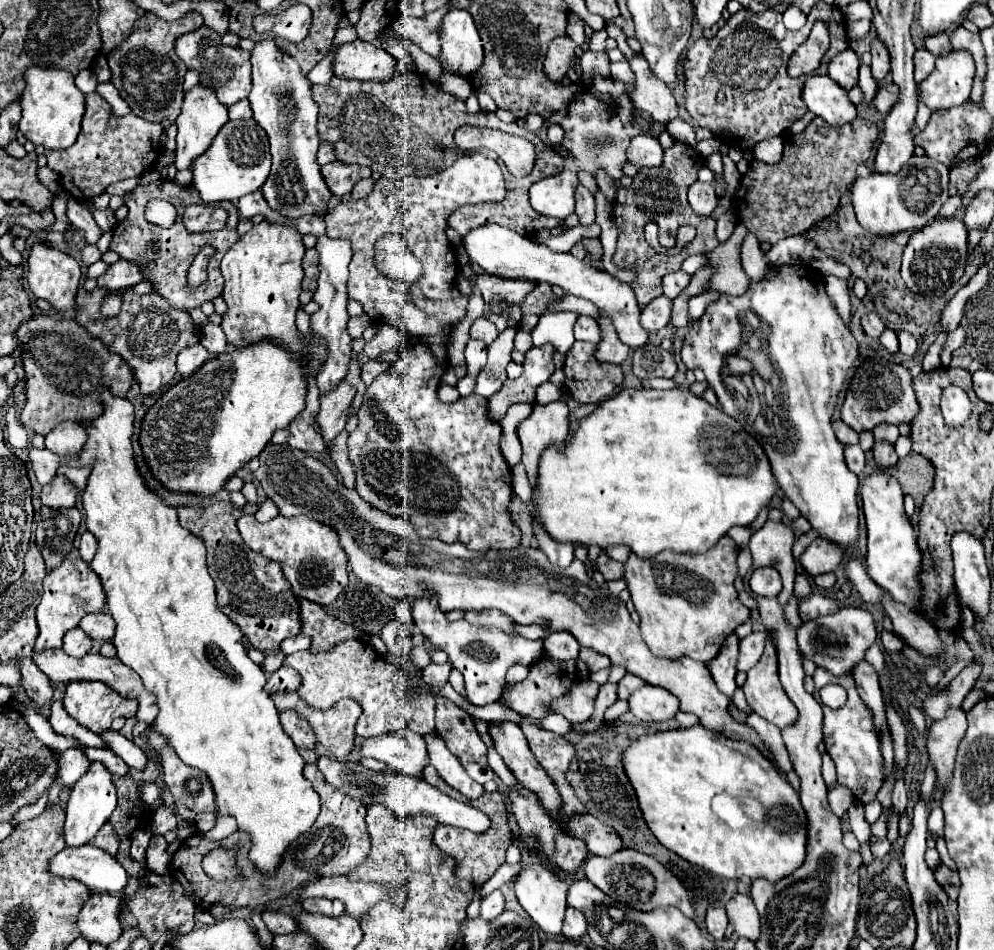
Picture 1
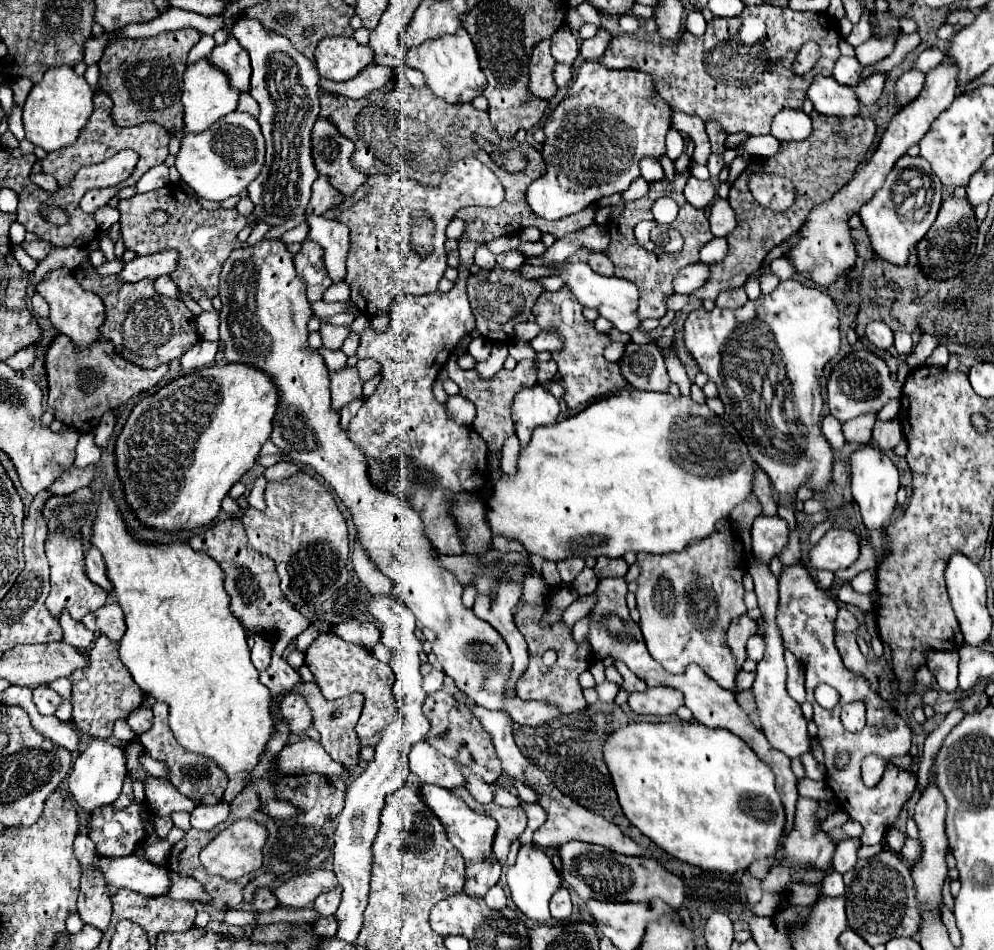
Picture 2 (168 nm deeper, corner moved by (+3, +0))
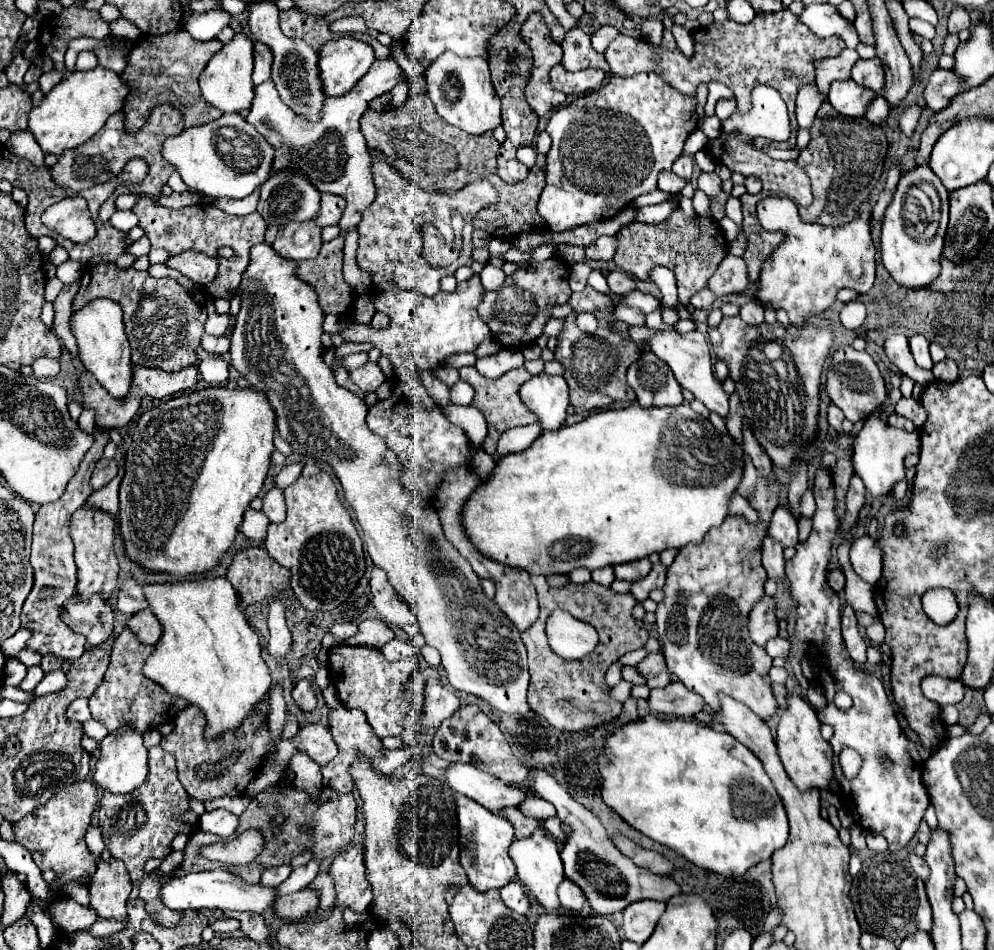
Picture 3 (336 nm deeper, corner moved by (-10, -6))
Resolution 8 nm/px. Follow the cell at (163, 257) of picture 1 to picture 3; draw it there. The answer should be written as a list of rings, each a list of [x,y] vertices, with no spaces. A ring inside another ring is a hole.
[[[140,196],[136,206],[132,208],[132,212],[140,218],[138,226],[144,230],[152,248],[164,248],[170,254],[194,250],[194,252],[202,252],[206,256],[216,258],[218,274],[212,280],[212,284],[206,286],[206,292],[220,290],[220,294],[216,294],[216,296],[220,296],[224,300],[232,300],[232,296],[240,284],[240,276],[248,266],[250,248],[264,242],[264,232],[266,232],[266,224],[258,212],[252,212],[248,216],[232,216],[232,214],[218,210],[212,204],[196,204],[196,206],[180,208],[180,210],[170,210],[170,208],[152,204],[150,196]],[[224,246],[230,246],[236,256],[232,256],[232,258],[218,256],[218,248],[224,248]]]

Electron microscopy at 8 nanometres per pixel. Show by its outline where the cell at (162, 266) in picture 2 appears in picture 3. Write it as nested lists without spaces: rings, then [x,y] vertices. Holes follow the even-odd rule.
[[[182,252],[182,254],[174,254],[164,262],[168,268],[178,270],[180,274],[184,274],[186,278],[190,278],[196,284],[210,284],[216,276],[216,260],[212,260],[210,256],[204,256],[200,252]]]

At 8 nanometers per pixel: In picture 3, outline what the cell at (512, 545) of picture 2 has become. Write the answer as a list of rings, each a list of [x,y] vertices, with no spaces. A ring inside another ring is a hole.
[[[538,574],[530,576],[532,584],[538,592],[540,602],[540,616],[538,620],[522,634],[522,642],[528,650],[528,668],[530,668],[530,688],[528,688],[528,704],[530,708],[544,716],[550,726],[558,730],[584,730],[590,726],[600,726],[612,718],[616,718],[622,710],[622,704],[610,700],[606,696],[606,682],[604,674],[620,656],[626,652],[638,650],[644,646],[644,640],[648,638],[648,632],[638,626],[632,608],[636,606],[636,600],[632,594],[614,594],[610,588],[598,586],[596,582],[586,584],[568,584],[562,588],[554,588],[548,584],[548,578]],[[562,608],[566,612],[572,612],[574,618],[592,624],[598,634],[598,646],[580,660],[564,660],[558,654],[554,654],[546,642],[546,620],[556,610]]]

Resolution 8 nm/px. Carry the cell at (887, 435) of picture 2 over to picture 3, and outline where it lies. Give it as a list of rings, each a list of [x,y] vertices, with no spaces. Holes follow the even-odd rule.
[[[890,414],[888,424],[894,426],[894,428],[900,428],[900,430],[906,430],[906,432],[914,432],[916,430],[916,426],[914,426],[912,420],[908,420],[904,416],[898,416],[898,414]]]

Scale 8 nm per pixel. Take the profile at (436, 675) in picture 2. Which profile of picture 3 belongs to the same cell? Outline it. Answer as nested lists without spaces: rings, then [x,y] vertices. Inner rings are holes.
[[[440,678],[426,680],[426,704],[424,704],[424,732],[434,732],[438,722],[452,716],[452,712],[460,706],[458,696],[448,690]]]

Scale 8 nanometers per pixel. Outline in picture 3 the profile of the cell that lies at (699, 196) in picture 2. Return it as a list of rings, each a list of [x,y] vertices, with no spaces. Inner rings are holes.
[[[702,172],[700,178],[698,178],[698,188],[708,196],[708,198],[716,198],[720,192],[722,192],[722,180],[712,172],[712,174],[706,174]]]

